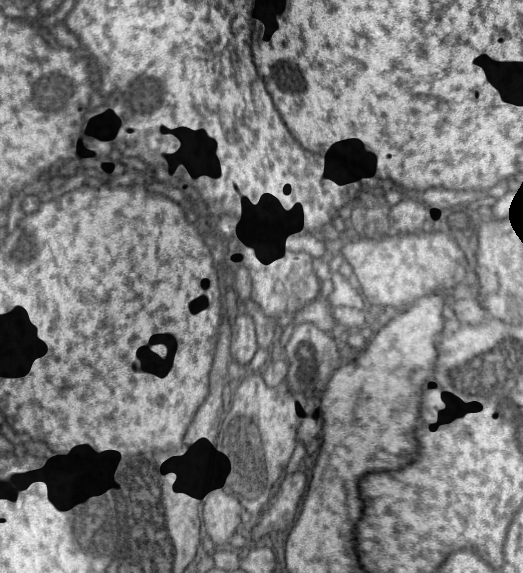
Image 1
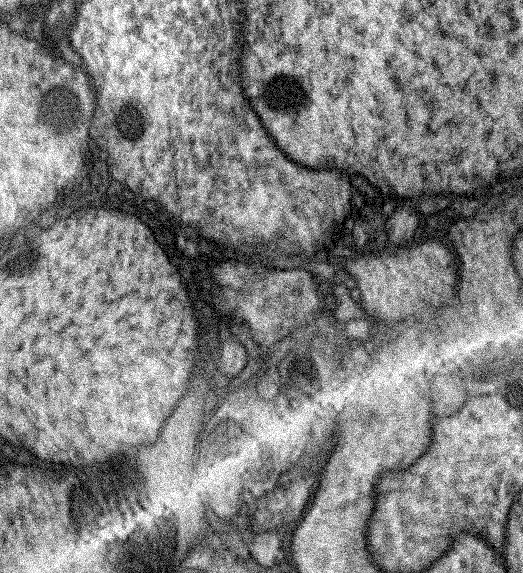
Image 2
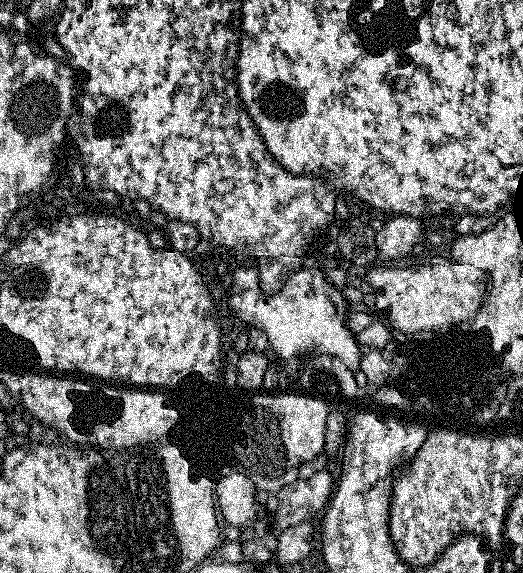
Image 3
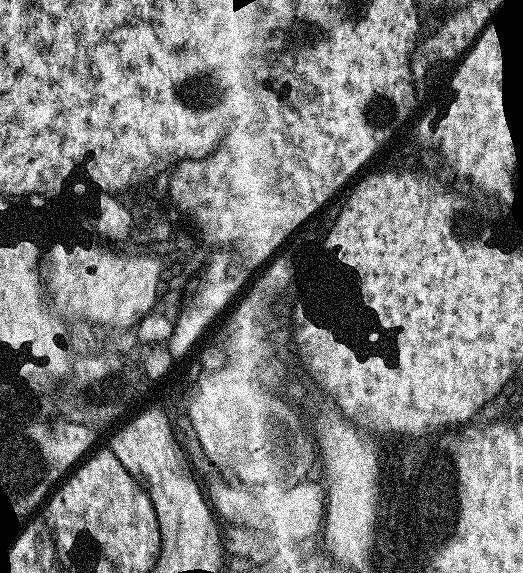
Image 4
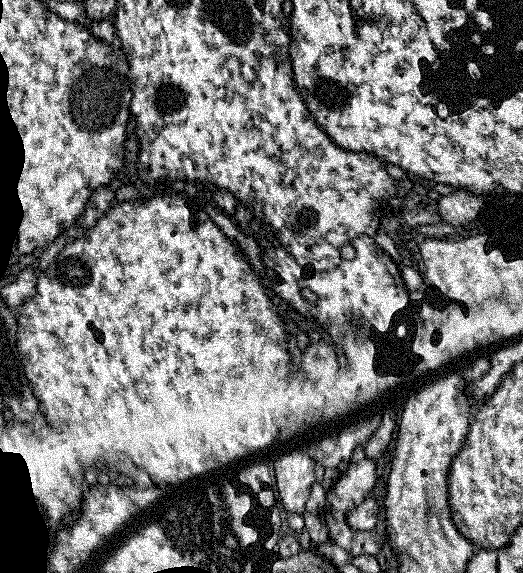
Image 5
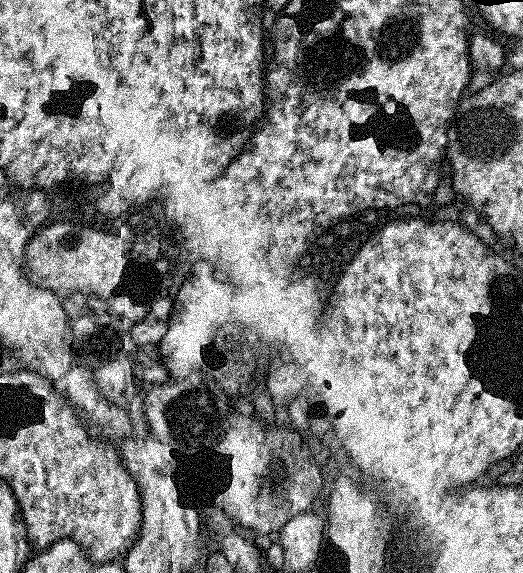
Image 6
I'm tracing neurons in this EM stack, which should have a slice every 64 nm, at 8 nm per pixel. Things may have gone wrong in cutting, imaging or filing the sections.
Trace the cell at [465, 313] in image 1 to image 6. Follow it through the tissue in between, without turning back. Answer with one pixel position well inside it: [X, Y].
[78, 305]

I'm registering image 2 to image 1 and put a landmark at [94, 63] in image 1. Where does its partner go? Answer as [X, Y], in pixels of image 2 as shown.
[93, 80]

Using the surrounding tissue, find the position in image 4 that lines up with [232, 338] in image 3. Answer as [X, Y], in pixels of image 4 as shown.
[280, 306]

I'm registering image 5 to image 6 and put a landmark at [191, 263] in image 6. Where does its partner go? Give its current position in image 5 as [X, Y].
[373, 237]

